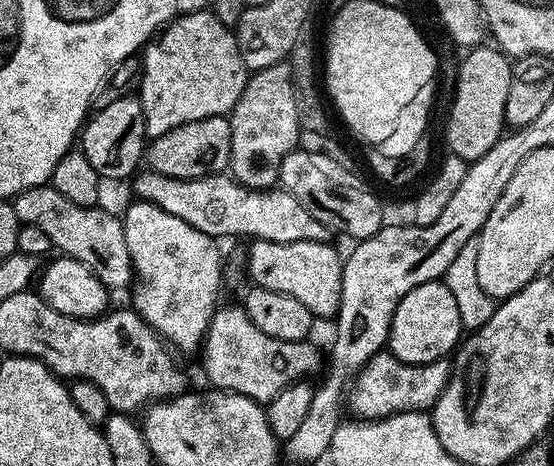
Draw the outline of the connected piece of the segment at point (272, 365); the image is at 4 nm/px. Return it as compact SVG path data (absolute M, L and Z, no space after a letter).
M233 304L218 307L213 317L209 320L209 329L205 332L205 343L199 349L199 357L201 356L201 364L205 367L205 376L210 380L214 389L222 392L238 392L247 398L258 402L268 402L275 398L275 394L279 394L279 390L283 390L288 384L296 384L298 380L312 377L312 372L321 364L321 356L317 353L317 348L313 342L309 340L276 340L267 334L263 334L263 330L259 330L259 326L255 326L255 322L251 322L251 318L246 314L244 307Z

